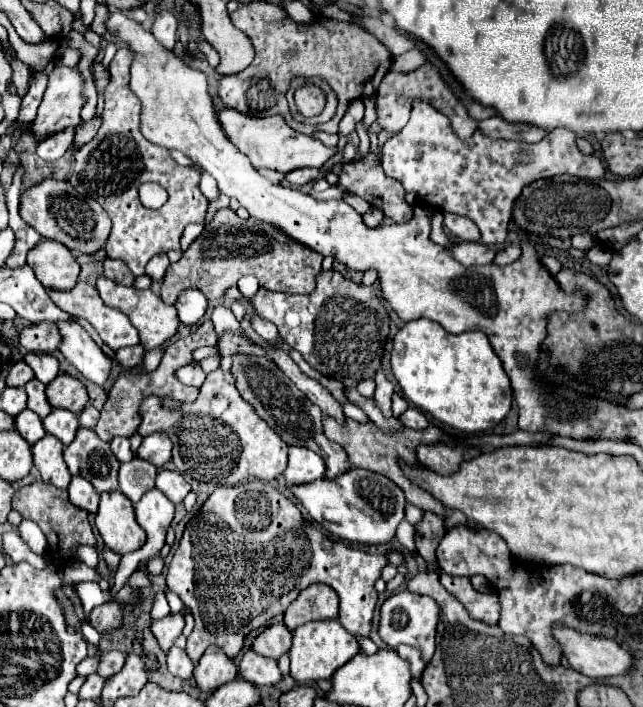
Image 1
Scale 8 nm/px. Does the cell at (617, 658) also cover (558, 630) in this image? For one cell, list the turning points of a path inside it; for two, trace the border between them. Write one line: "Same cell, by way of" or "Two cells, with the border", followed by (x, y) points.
Same cell, by way of (585, 652)

